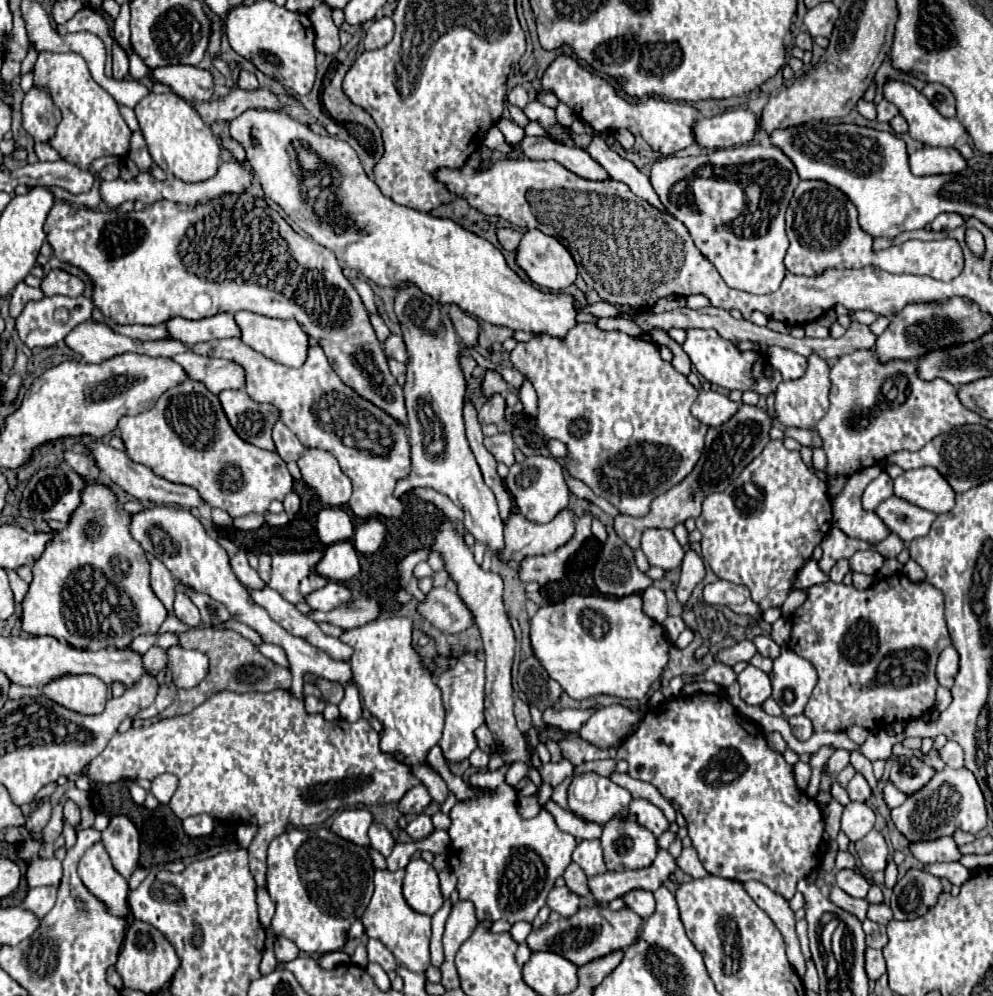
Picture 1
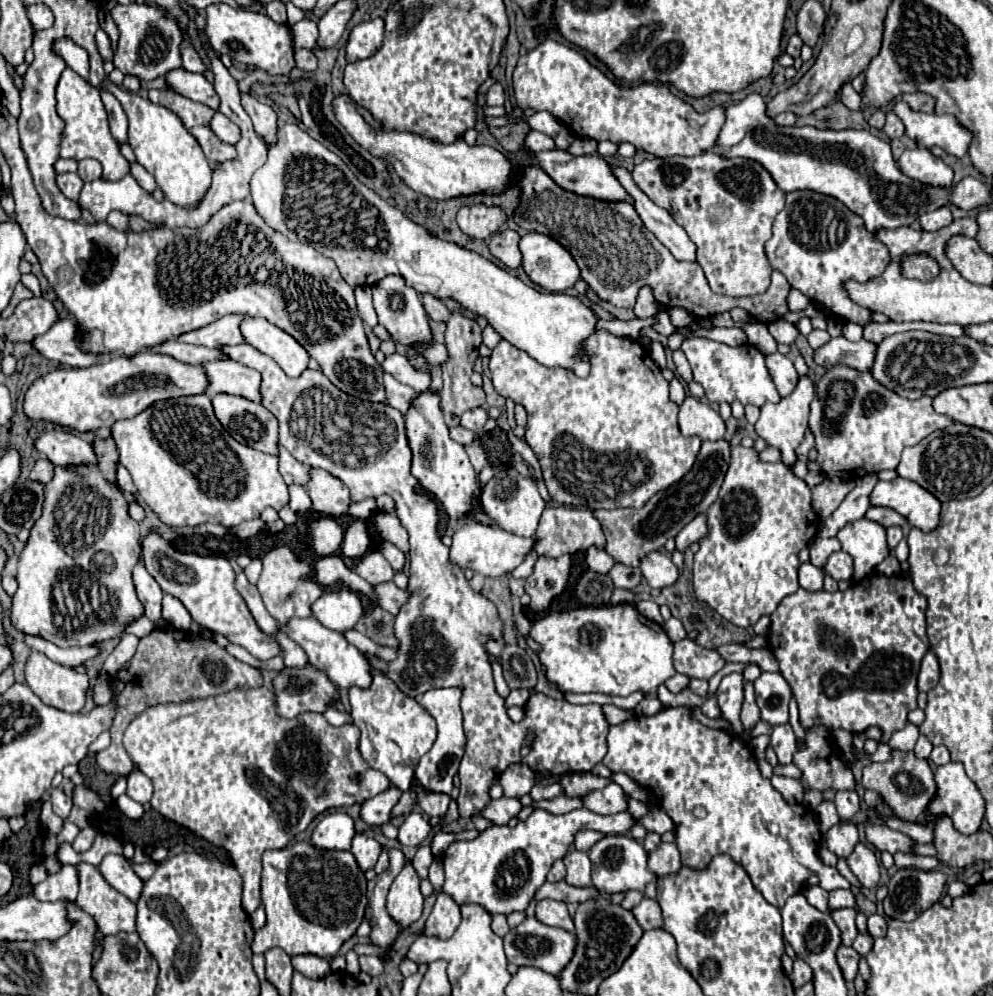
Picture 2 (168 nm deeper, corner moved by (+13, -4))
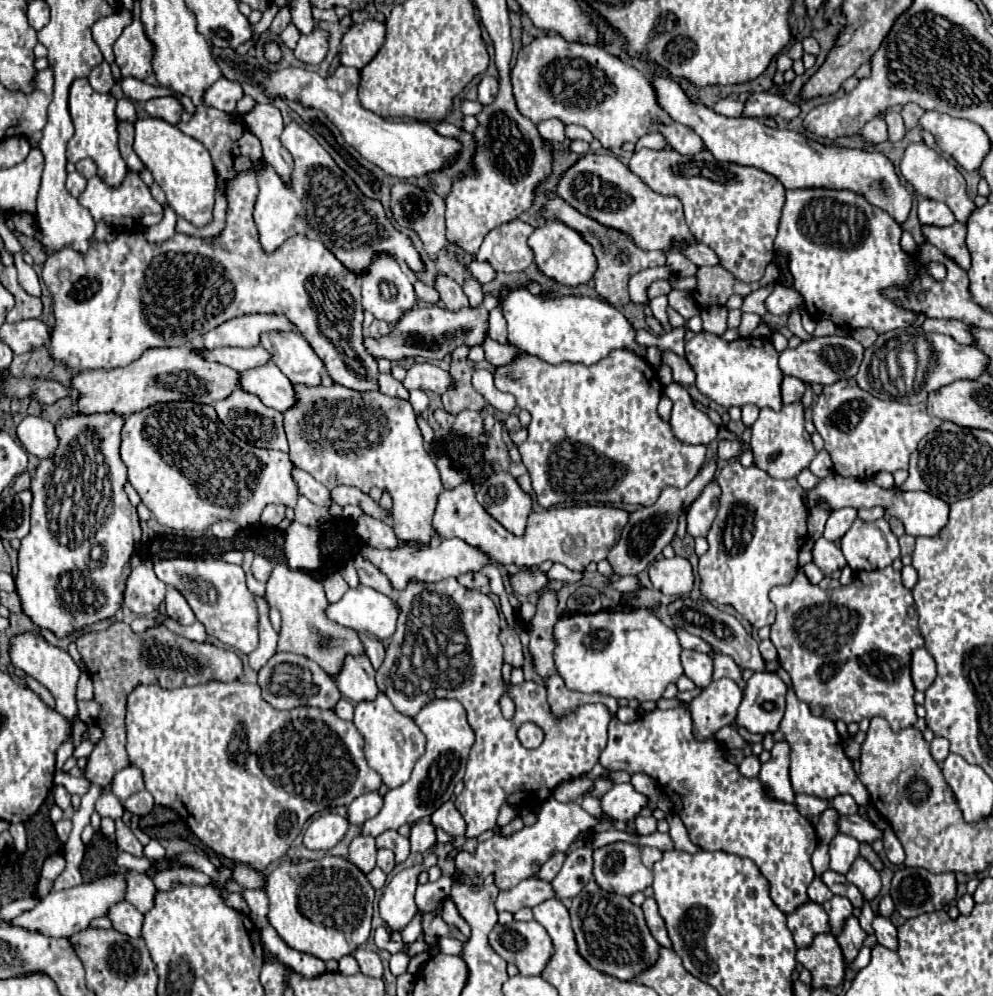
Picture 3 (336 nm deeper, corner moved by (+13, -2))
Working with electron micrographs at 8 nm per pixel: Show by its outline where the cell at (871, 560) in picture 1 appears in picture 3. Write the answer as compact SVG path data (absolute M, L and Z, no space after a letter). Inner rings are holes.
M819 538L817 544L813 546L813 562L823 570L823 574L831 574L847 566L841 548L835 542L829 542L825 538Z

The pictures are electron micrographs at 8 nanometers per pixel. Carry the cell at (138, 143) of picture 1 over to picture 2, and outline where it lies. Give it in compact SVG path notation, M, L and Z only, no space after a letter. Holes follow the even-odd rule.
M131 164L131 174L139 180L139 184L147 190L147 192L155 192L155 188L157 188L157 182L155 182L155 178L141 166L141 164Z

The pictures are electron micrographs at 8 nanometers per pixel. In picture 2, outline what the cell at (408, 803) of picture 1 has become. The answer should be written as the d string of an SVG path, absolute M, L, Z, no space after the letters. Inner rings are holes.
M391 786L385 792L365 800L361 806L361 812L359 812L361 820L367 822L369 826L381 826L381 824L389 822L391 808L395 806L395 800L399 800L399 796L401 796L401 790Z

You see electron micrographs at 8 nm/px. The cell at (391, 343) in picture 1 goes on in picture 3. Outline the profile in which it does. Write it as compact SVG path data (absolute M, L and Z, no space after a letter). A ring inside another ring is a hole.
M415 362L403 380L403 386L407 390L423 390L423 392L435 392L443 394L451 386L449 372L441 370L439 366L431 362Z

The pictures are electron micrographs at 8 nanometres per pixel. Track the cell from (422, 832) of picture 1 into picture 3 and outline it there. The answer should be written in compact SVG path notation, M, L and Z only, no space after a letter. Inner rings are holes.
M419 820L411 826L411 834L409 834L409 840L411 840L411 852L427 852L435 846L435 828L431 822L427 820Z

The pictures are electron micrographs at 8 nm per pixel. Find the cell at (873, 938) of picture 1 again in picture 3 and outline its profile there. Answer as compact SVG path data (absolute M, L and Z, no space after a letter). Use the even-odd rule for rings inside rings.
M863 946L863 948L859 950L859 954L857 954L855 962L851 962L851 964L849 964L849 968L851 968L851 970L855 970L855 972L857 972L857 970L861 970L861 968L865 968L865 966L869 964L869 952L871 952L871 948L865 948L865 946Z

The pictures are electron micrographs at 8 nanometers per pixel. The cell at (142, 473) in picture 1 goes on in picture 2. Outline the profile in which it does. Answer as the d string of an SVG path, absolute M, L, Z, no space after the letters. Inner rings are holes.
M61 428L39 432L39 436L35 438L35 450L55 466L75 466L95 462L91 442Z

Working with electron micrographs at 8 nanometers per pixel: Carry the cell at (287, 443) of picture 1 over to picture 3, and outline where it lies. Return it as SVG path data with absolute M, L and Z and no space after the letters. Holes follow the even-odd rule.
M293 468L291 474L295 478L295 484L299 488L299 494L307 496L311 502L315 502L319 506L329 504L329 490L321 482L317 482L309 472L299 470L299 468Z

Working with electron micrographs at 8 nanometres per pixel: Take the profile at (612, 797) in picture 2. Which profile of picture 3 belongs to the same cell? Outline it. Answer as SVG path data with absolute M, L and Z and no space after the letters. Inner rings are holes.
M615 784L601 798L603 812L609 818L619 820L619 822L631 822L645 804L647 804L647 798L635 792L631 784Z

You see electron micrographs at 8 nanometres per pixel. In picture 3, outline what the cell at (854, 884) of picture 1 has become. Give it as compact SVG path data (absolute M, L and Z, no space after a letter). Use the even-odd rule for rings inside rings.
M833 896L831 900L827 900L827 902L823 904L823 908L825 908L825 912L829 914L831 934L837 936L837 934L841 932L841 928L843 928L845 918L851 916L853 906L851 906L851 902L849 902L847 898L843 898L843 896Z

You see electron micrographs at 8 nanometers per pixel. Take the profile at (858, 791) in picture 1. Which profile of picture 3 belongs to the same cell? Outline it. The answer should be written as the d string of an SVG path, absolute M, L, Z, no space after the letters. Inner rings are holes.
M839 794L831 800L831 804L837 808L839 814L857 814L859 806L855 804L855 800L849 794Z

